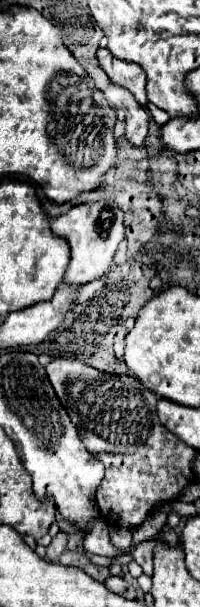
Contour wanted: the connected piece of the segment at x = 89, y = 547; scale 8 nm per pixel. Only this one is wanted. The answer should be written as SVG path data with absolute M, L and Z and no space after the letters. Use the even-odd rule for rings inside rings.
M100 517L96 521L98 525L92 525L90 533L86 533L84 537L84 551L90 555L102 555L102 557L118 557L118 555L130 554L132 547L127 549L118 549L110 543L108 537L108 525L106 521Z

